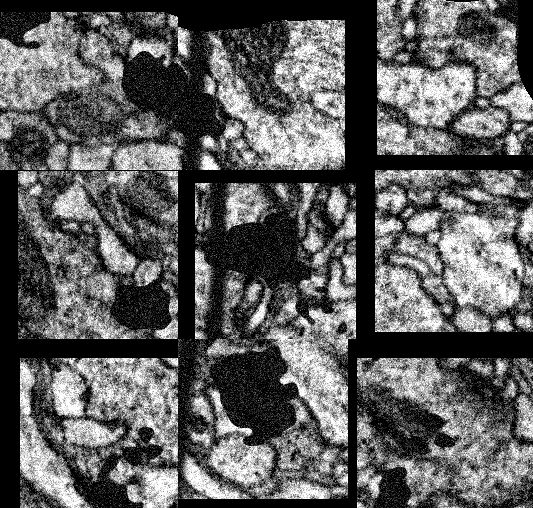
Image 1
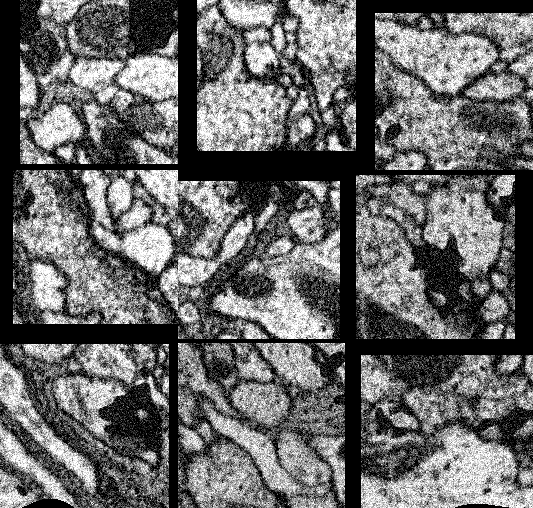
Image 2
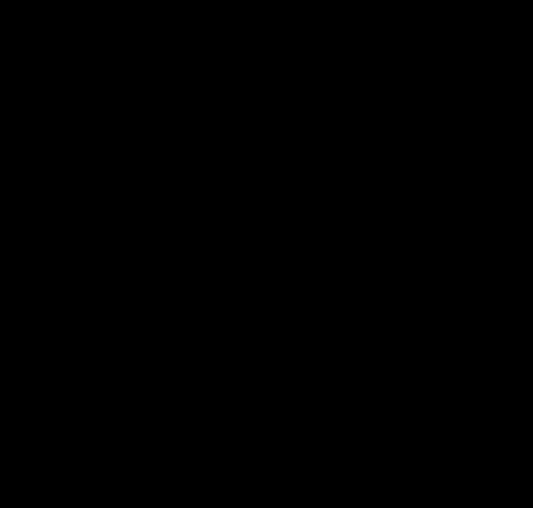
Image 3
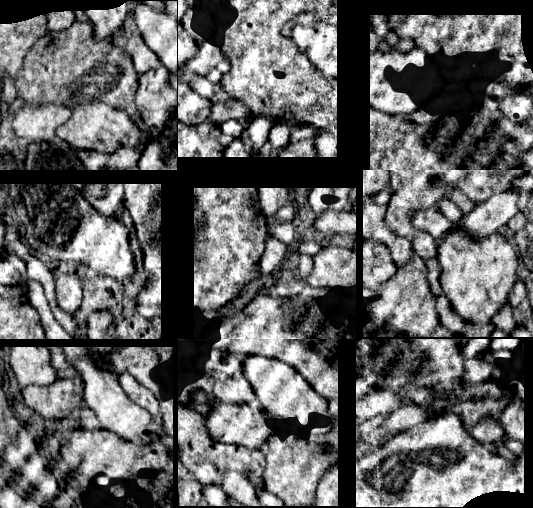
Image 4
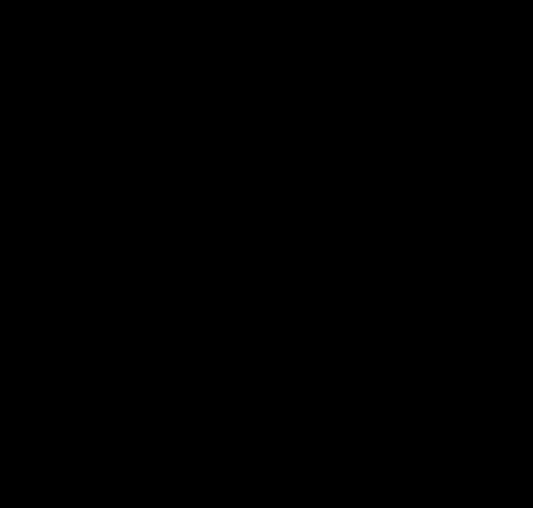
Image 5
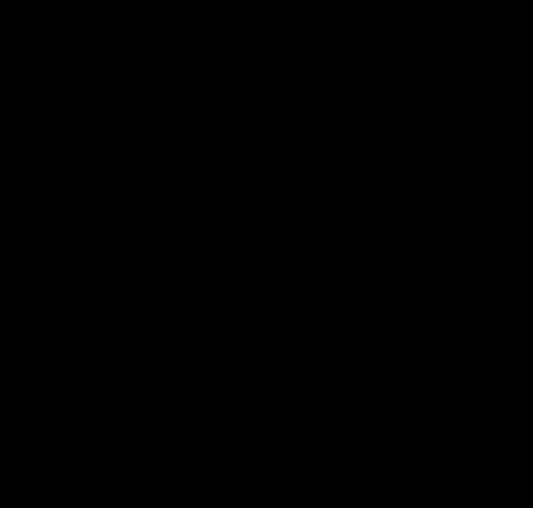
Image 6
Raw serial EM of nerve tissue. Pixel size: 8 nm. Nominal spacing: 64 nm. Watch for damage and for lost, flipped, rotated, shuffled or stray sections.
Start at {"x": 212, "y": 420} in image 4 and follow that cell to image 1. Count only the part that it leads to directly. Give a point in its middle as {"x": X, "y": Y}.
{"x": 247, "y": 462}

